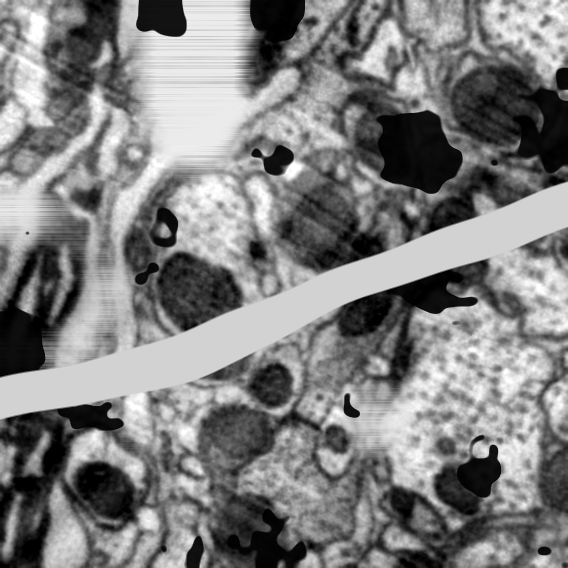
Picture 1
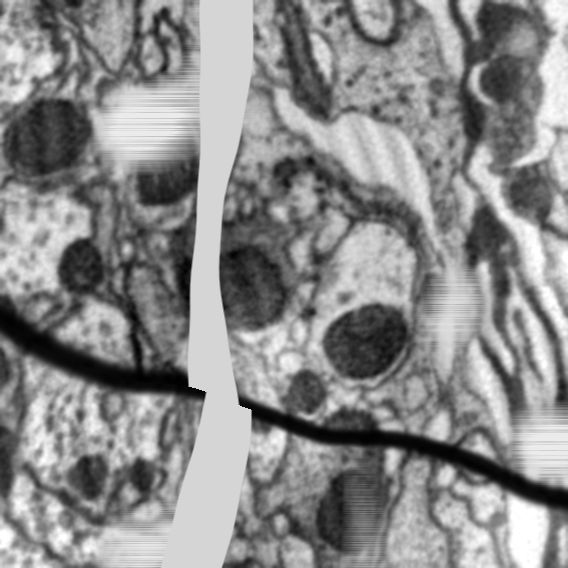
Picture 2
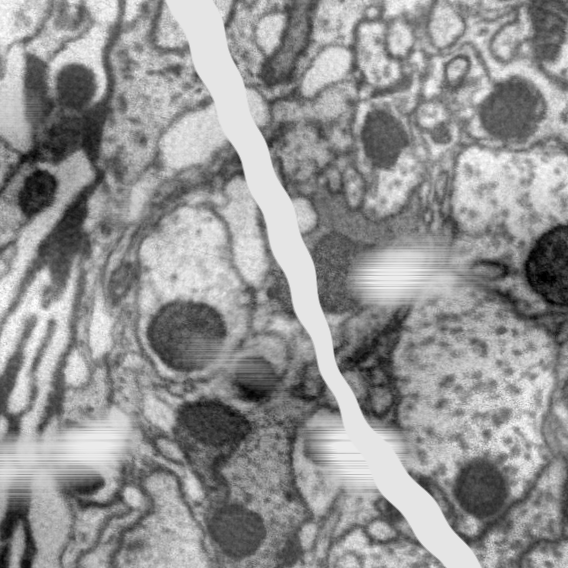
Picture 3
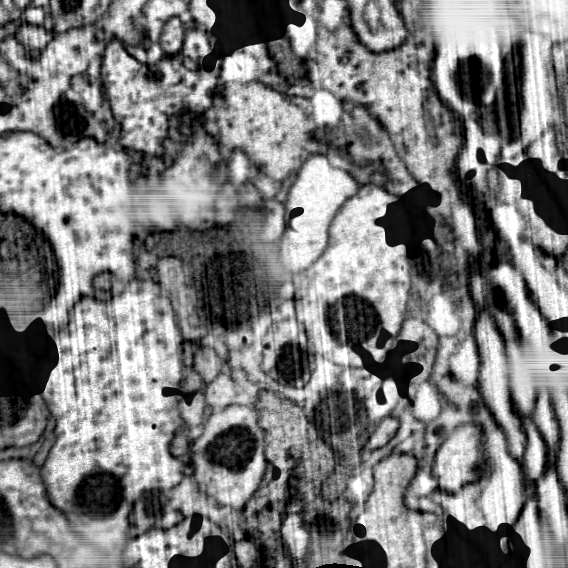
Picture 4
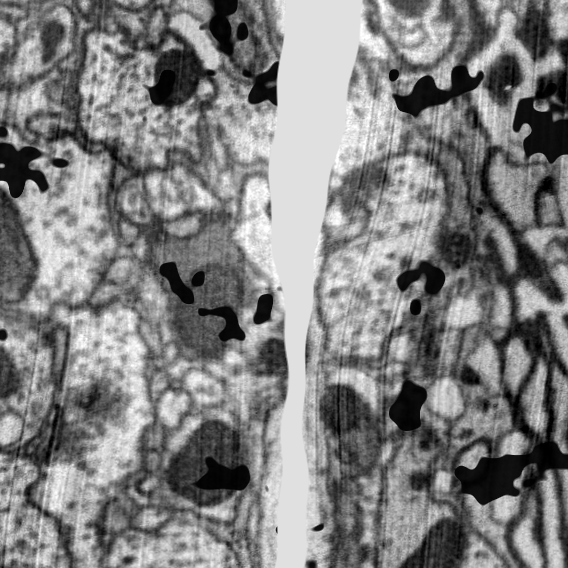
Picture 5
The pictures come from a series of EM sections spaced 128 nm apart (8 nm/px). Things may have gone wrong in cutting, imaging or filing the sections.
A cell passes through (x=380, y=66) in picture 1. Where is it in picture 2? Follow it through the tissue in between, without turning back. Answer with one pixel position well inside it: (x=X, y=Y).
(x=152, y=56)

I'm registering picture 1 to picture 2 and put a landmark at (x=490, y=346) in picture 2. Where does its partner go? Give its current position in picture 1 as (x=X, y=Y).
(x=74, y=306)

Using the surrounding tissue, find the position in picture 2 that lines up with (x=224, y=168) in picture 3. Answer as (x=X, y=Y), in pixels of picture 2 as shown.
(x=349, y=179)

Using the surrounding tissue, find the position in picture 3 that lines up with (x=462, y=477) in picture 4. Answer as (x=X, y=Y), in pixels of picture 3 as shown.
(x=91, y=484)

